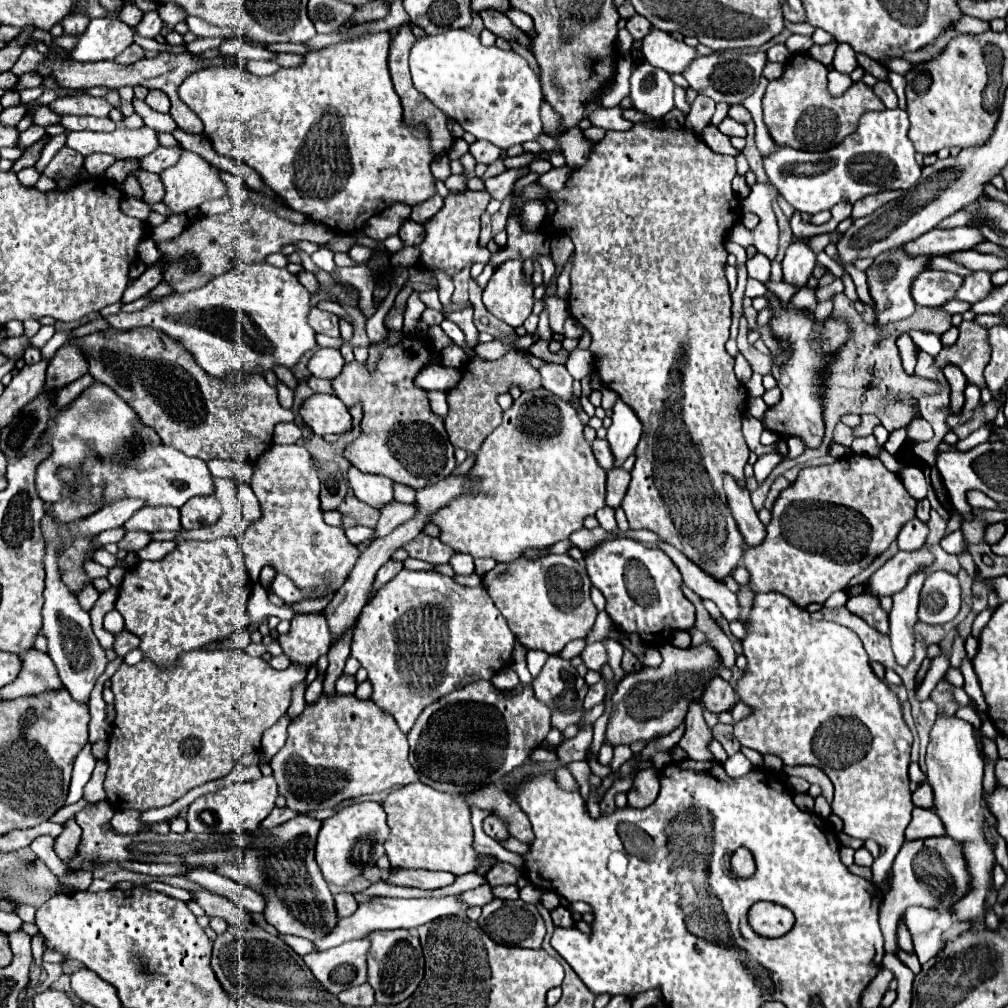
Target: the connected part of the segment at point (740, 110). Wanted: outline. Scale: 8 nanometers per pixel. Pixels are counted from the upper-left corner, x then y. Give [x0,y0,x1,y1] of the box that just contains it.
[728,106,752,124]

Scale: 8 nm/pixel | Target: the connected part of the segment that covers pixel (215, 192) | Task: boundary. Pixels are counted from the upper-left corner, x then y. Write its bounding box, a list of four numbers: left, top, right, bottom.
[160,152,228,214]

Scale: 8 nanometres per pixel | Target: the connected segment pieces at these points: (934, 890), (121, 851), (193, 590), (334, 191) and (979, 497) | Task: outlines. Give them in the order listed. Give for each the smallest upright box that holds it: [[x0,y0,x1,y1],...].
[[880,836,968,954],[64,800,338,942],[116,536,252,666],[178,30,436,234],[967,490,999,510]]

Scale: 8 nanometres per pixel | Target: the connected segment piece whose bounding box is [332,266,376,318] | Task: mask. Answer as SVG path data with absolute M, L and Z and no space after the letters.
M352 266L352 268L336 268L332 274L334 280L348 282L350 286L358 288L360 292L360 302L358 308L366 318L370 318L376 308L372 306L372 292L374 292L374 276L368 266Z

